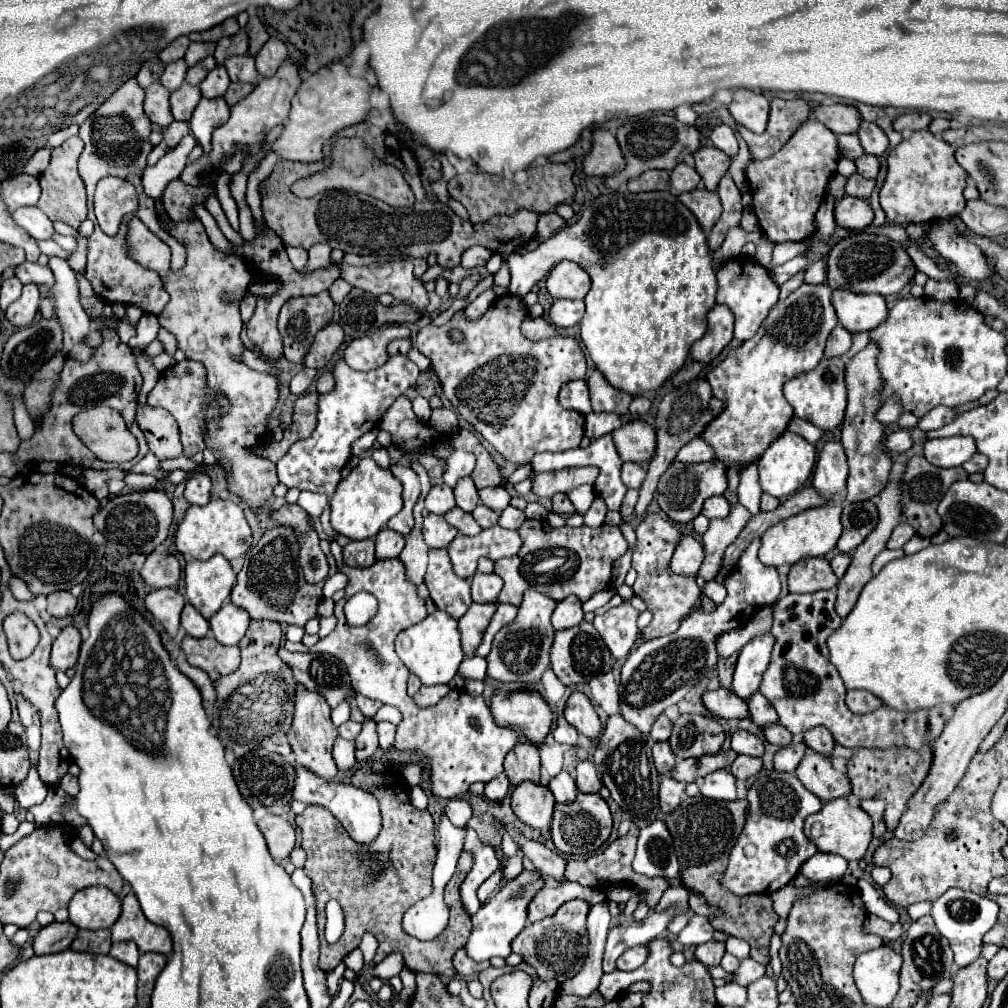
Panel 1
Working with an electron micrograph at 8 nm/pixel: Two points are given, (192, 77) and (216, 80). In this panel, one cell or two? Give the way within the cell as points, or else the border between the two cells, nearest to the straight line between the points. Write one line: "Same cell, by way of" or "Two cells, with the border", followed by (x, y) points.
Two cells, with the border (199, 86), (203, 82), (203, 79), (205, 79), (205, 77), (207, 77), (207, 75), (210, 73), (210, 71)

